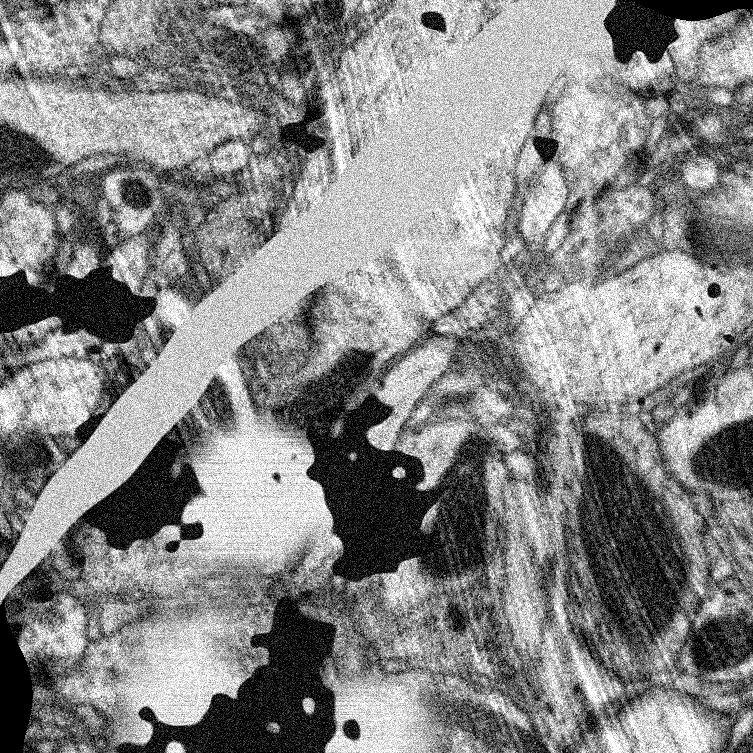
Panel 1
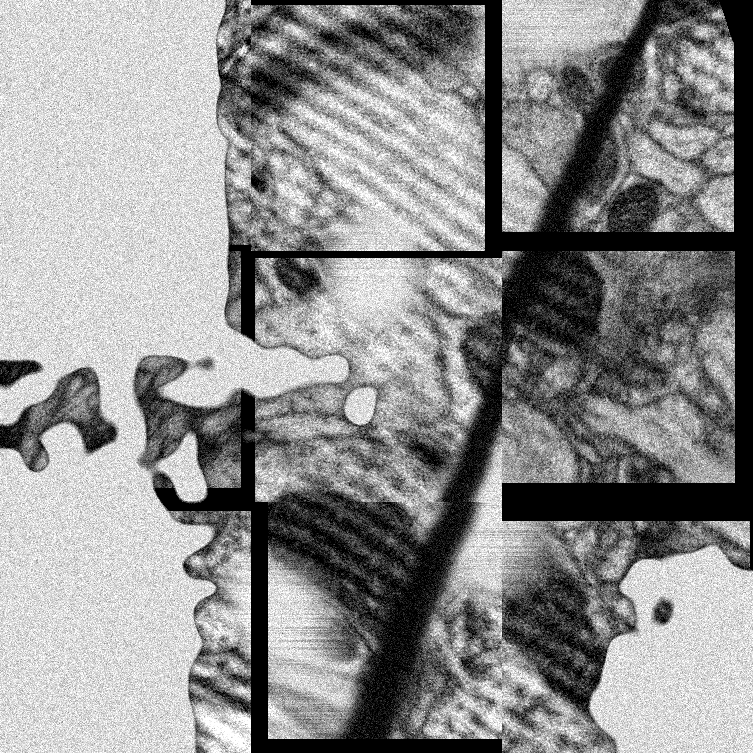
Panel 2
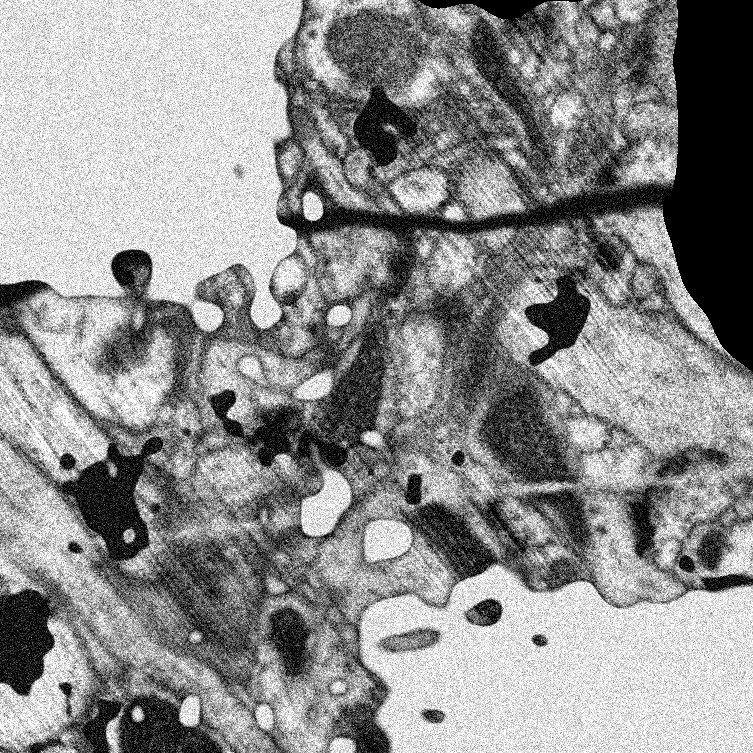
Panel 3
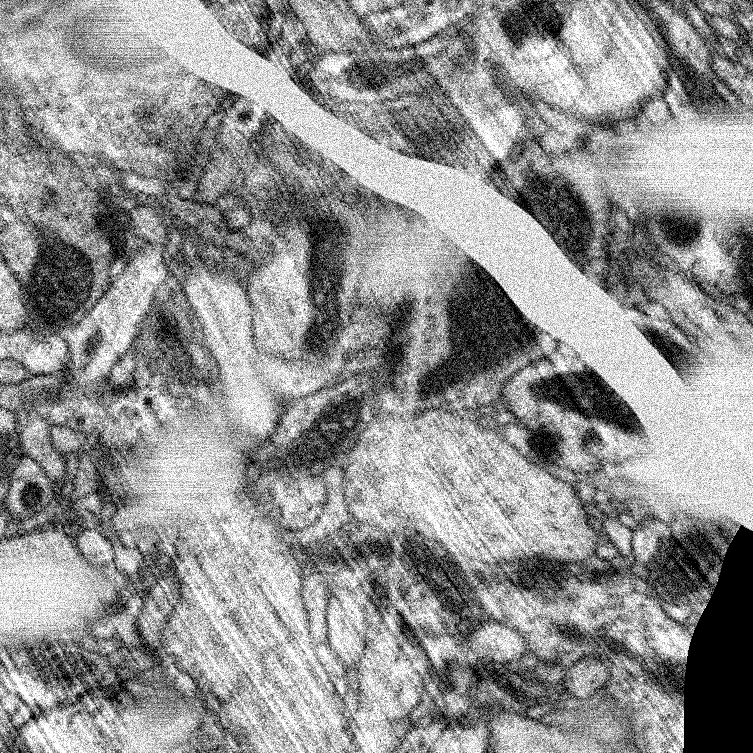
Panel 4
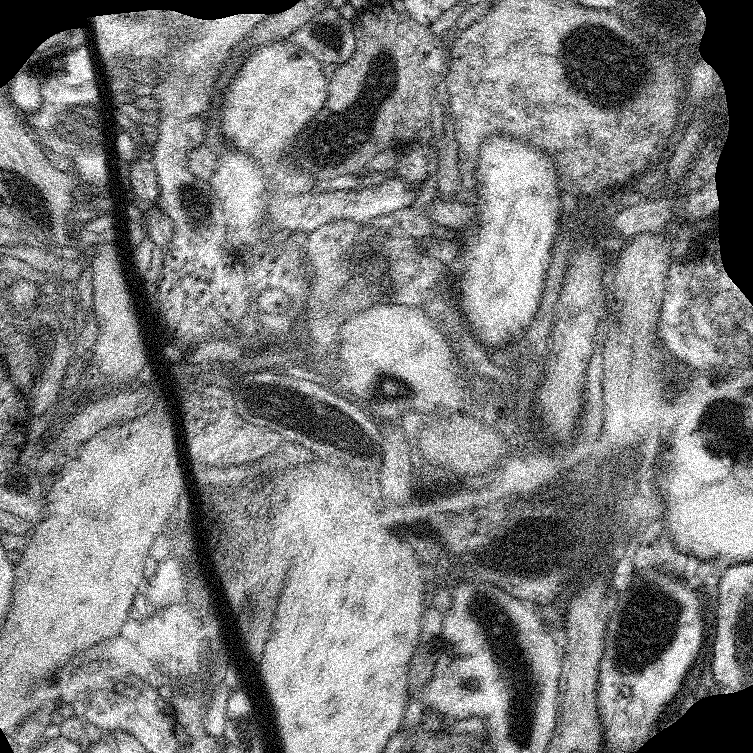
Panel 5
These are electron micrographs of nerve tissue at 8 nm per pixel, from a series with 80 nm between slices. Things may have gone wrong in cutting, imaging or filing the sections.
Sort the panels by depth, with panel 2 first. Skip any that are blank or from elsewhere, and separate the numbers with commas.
2, 1, 4, 5, 3

